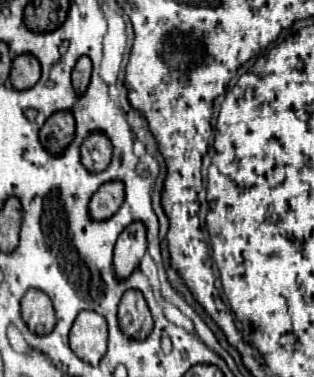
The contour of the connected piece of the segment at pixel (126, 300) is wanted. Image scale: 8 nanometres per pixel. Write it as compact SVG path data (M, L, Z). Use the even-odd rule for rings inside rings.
M127 290L119 302L119 326L121 330L135 340L147 338L153 330L153 318L149 306L139 290Z

